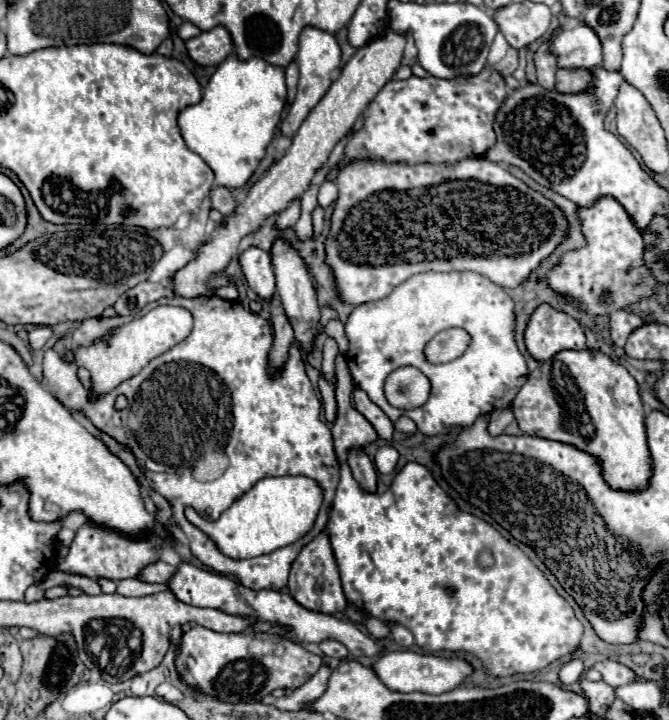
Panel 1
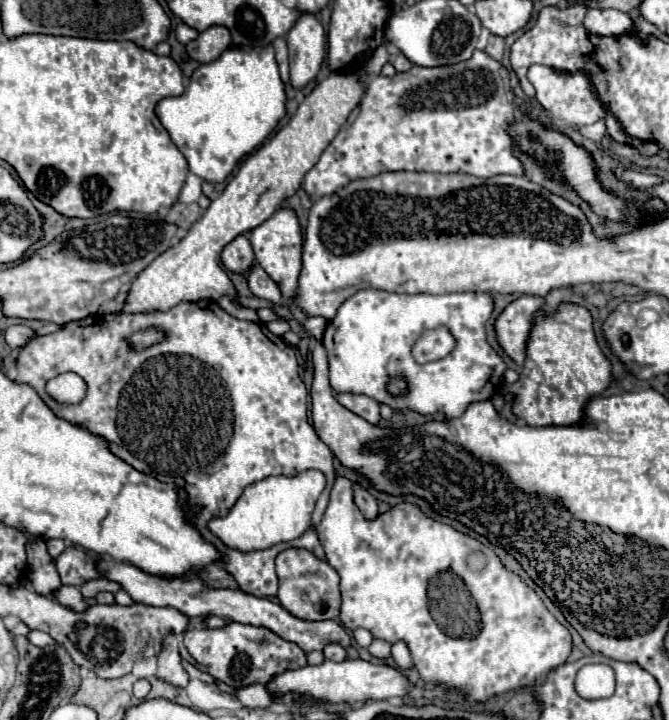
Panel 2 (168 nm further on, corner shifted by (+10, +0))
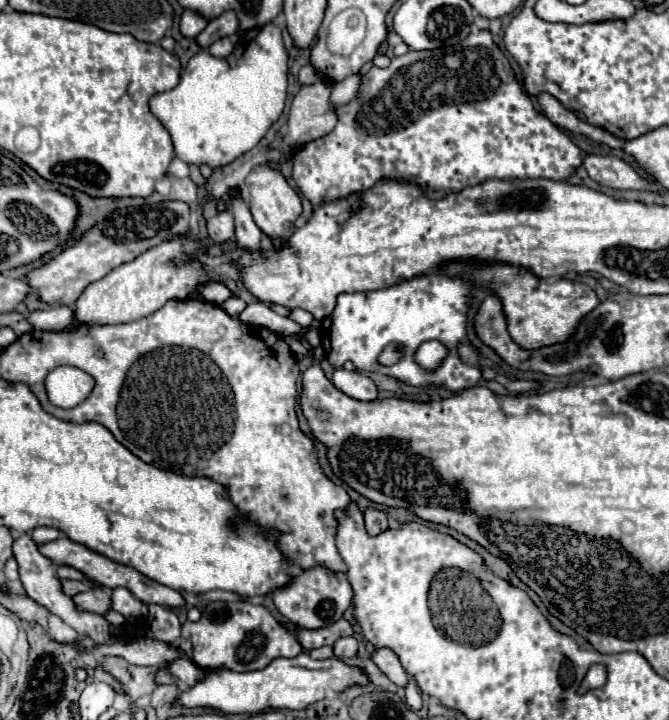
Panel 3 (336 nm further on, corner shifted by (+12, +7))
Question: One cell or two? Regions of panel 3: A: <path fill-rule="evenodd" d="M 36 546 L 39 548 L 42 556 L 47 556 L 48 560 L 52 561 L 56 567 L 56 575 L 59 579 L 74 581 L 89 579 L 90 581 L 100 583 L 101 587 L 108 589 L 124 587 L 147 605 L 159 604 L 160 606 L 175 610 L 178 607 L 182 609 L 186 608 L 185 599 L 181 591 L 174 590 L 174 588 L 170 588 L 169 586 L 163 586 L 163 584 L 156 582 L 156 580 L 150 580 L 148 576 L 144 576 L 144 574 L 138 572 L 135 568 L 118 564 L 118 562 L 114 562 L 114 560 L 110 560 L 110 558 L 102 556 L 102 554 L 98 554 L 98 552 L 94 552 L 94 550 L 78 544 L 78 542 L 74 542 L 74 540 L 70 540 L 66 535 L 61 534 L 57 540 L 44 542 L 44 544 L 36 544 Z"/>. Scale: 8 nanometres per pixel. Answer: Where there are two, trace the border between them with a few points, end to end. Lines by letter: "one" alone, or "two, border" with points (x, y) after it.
A: two, border (56, 567), (59, 565), (75, 567), (85, 578)

